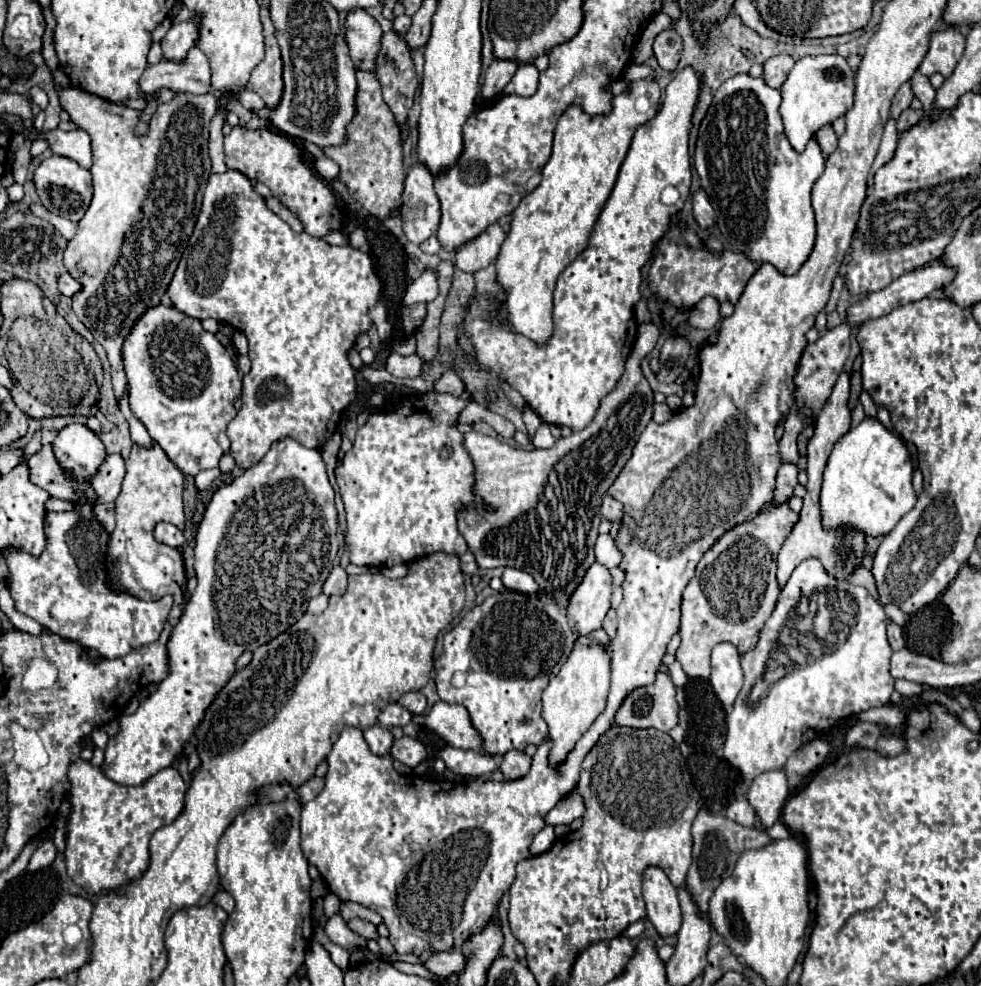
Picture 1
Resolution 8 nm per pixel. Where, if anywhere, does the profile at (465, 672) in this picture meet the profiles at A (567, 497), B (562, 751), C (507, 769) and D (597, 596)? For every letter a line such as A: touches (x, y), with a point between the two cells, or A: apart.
A: touches (553, 599)
B: touches (547, 686)
C: touches (513, 749)
D: touches (569, 622)

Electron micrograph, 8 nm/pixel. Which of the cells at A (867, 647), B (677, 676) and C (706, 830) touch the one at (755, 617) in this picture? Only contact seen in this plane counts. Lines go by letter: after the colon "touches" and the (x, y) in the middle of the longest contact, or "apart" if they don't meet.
A: touches (764, 622)
B: touches (682, 668)
C: apart

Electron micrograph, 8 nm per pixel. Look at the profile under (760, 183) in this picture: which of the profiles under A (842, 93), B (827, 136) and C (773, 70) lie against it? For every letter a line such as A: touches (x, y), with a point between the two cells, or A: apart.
A: touches (784, 131)
B: touches (820, 148)
C: touches (768, 84)

